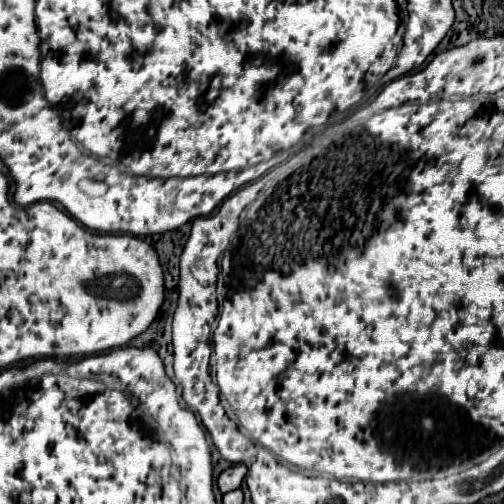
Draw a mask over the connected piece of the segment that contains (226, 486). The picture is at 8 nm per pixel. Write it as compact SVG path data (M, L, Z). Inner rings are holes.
M234 464L234 466L226 468L224 472L220 472L220 476L216 480L218 482L218 490L222 494L226 494L230 490L236 490L242 484L244 474L246 474L246 466L242 466L242 464Z

